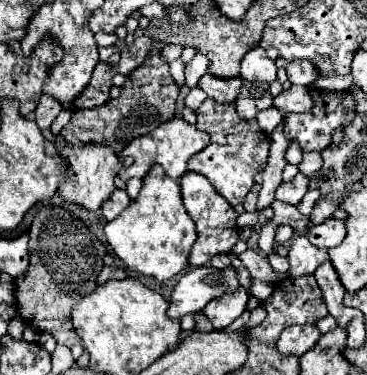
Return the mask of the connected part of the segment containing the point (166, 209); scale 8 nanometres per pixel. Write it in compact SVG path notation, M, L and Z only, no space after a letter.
M154 167L144 177L144 187L132 205L120 213L118 219L104 227L106 241L112 251L124 261L130 271L136 271L156 281L168 281L188 267L188 255L196 239L196 227L184 209L180 197L180 185L164 175L160 167Z

